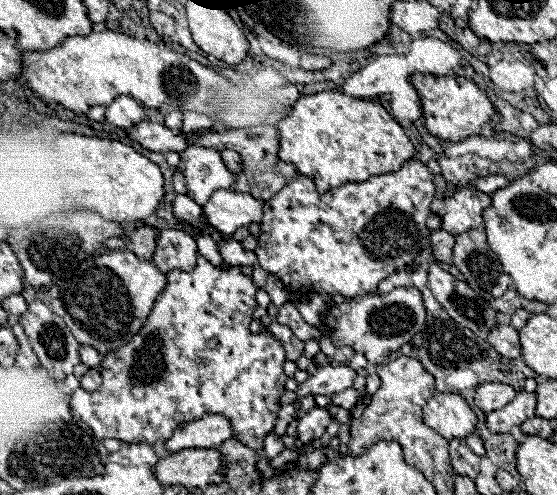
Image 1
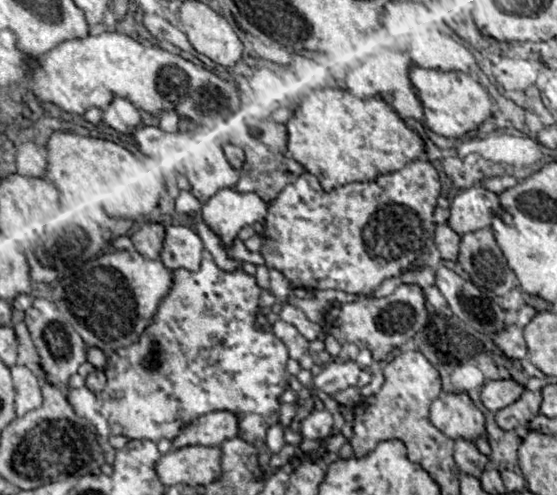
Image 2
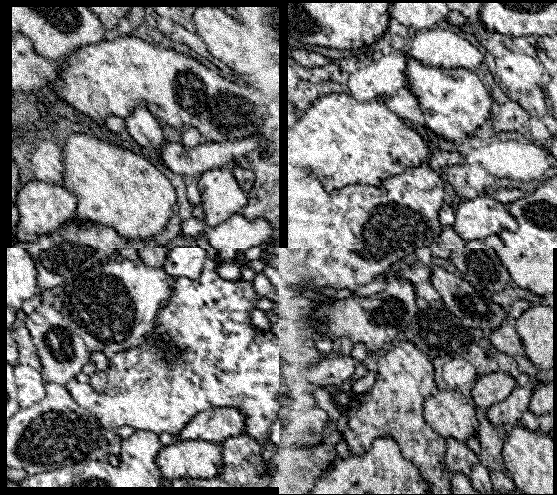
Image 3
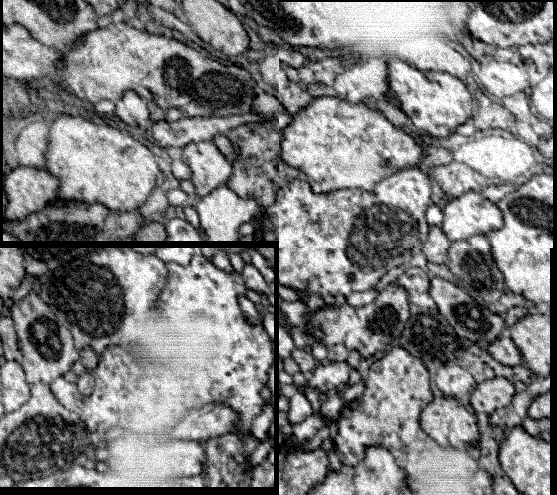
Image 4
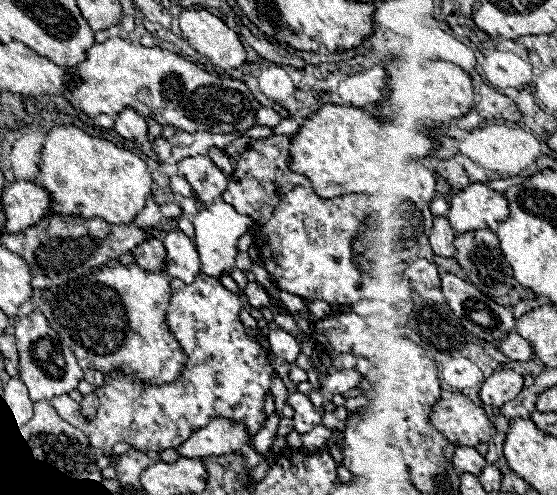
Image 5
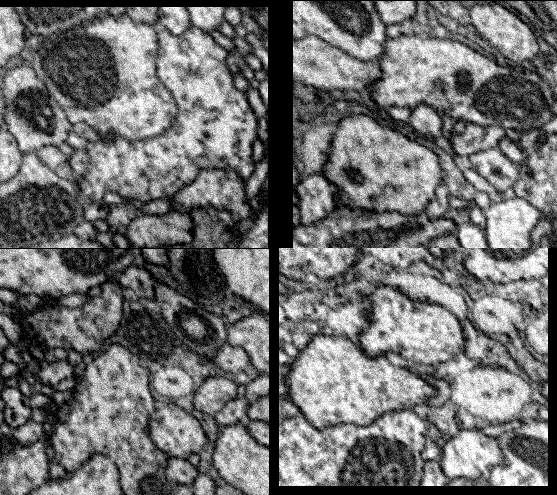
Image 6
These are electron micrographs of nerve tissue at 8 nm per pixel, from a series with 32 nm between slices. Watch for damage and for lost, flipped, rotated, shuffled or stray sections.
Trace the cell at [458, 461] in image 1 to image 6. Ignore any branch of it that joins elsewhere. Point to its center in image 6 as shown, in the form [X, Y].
[179, 472]

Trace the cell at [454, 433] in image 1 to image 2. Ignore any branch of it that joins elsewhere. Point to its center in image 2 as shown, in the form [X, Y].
[455, 413]

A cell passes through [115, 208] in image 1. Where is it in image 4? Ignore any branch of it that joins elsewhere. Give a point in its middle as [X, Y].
[98, 165]

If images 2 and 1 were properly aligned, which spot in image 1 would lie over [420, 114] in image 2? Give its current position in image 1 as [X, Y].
[415, 116]

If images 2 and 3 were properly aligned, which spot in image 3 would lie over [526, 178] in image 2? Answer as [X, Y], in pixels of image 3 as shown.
[530, 188]

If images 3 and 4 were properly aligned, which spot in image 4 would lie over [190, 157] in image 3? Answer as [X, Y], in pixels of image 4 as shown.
[174, 130]

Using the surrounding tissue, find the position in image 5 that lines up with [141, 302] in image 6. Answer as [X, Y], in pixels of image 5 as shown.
[429, 294]

